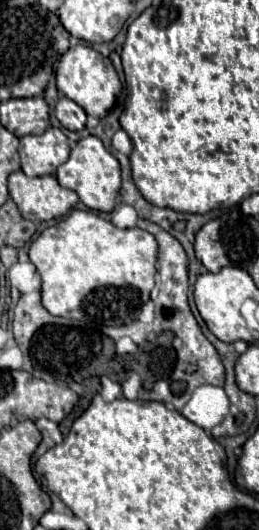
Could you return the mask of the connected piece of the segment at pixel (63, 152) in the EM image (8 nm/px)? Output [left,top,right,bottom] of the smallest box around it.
[19,127,69,177]

